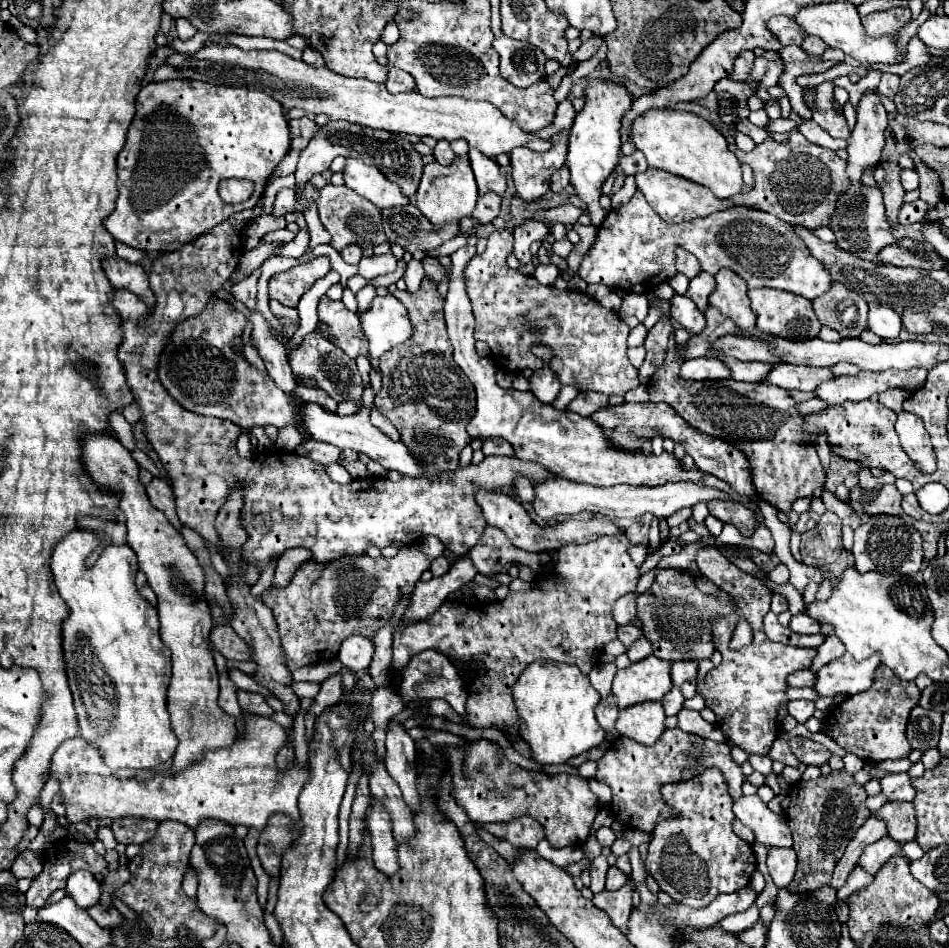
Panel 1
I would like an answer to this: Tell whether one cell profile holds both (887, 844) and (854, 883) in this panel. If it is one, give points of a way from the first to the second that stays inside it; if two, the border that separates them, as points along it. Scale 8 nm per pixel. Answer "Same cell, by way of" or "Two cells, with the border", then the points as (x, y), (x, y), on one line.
Two cells, with the border (858, 866), (862, 867), (867, 873), (870, 873), (872, 876), (874, 876)

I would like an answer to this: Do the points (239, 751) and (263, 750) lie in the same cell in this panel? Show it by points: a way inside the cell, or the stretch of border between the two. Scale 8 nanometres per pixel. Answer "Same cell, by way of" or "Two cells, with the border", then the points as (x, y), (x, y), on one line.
Same cell, by way of (260, 760)

